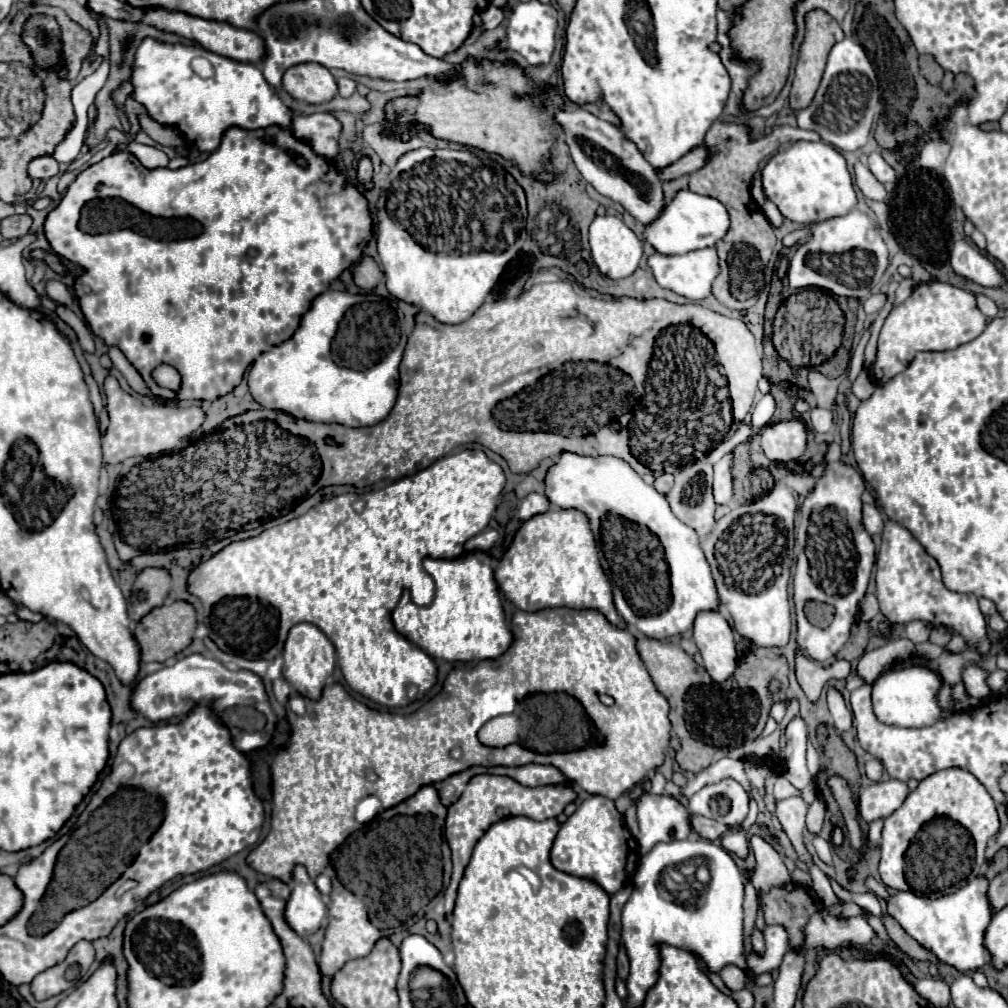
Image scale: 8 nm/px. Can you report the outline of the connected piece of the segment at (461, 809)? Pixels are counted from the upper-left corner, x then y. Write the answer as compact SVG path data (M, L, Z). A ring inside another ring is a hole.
M480 774L474 776L466 790L462 792L462 796L448 808L448 818L446 818L446 840L448 846L452 850L452 864L454 864L454 872L452 872L452 882L446 890L446 898L444 898L444 910L446 910L446 918L452 916L454 910L454 902L456 902L456 890L458 884L464 876L464 870L470 862L472 850L476 846L476 842L482 838L482 834L498 820L504 820L506 816L528 816L532 820L548 820L548 818L556 818L558 814L564 812L564 808L576 800L576 790L574 784L562 784L562 786L536 786L536 788L528 788L522 786L518 782L514 782L508 776L492 776L492 774Z

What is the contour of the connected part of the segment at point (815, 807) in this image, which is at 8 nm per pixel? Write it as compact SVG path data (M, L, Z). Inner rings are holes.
M816 798L810 808L808 808L808 816L806 816L806 828L812 832L812 834L818 834L820 828L822 828L822 822L824 822L824 812L826 812L826 806L820 798Z

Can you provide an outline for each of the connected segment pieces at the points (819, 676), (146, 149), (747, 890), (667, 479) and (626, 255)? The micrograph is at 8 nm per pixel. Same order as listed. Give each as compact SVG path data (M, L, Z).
M800 650L796 652L796 678L808 696L808 700L816 700L824 688L824 684L830 680L828 670L820 666L818 662L806 658Z
M128 142L126 150L130 154L134 154L146 168L164 168L168 164L168 156L162 150L156 150L152 146L144 146L144 144L136 144L136 142Z
M744 880L744 932L746 932L746 952L750 952L750 932L756 922L758 912L758 892L750 880Z
M662 474L654 480L654 488L660 492L660 494L668 494L670 488L672 488L672 482L674 482L674 476L672 474Z
M596 216L590 224L590 248L598 270L608 278L630 276L642 258L642 242L618 216Z

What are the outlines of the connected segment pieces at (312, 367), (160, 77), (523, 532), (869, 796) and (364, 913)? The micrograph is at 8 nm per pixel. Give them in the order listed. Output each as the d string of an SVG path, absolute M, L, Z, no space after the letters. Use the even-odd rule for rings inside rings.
M326 290L304 314L296 334L282 346L260 354L248 372L248 388L252 398L270 410L282 410L294 418L322 424L372 426L392 410L398 394L398 366L404 354L410 328L402 312L376 294L350 294Z
M144 38L134 54L134 76L130 78L130 82L134 86L132 98L146 108L148 116L158 124L176 128L188 142L196 144L200 152L214 152L220 144L222 134L230 126L256 130L278 124L282 128L290 128L290 112L286 112L284 102L264 80L256 64L238 62L208 52L200 46L184 46L180 42L170 44L156 38ZM196 56L212 62L212 78L200 78L198 74L194 74L190 62Z
M548 510L524 522L494 576L506 598L520 610L536 612L556 606L598 610L612 626L626 628L626 622L616 612L610 580L600 566L590 522L580 510Z
M888 778L884 782L870 784L860 790L858 796L858 812L866 822L876 818L888 818L908 796L908 784Z
M334 880L334 890L330 894L332 904L328 908L328 928L326 928L326 936L322 942L322 954L320 954L320 970L322 970L322 988L324 994L330 992L330 982L332 976L348 962L354 958L362 958L366 954L370 954L372 946L376 944L376 940L382 936L382 932L368 920L368 910L366 904L352 894L350 890L346 890L342 886L342 882Z

